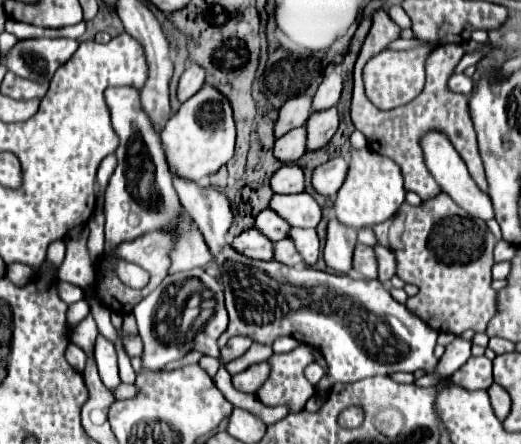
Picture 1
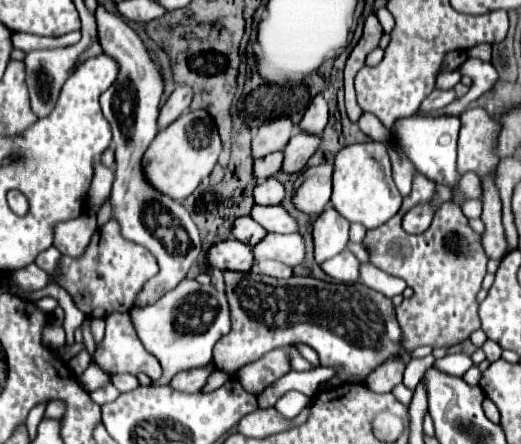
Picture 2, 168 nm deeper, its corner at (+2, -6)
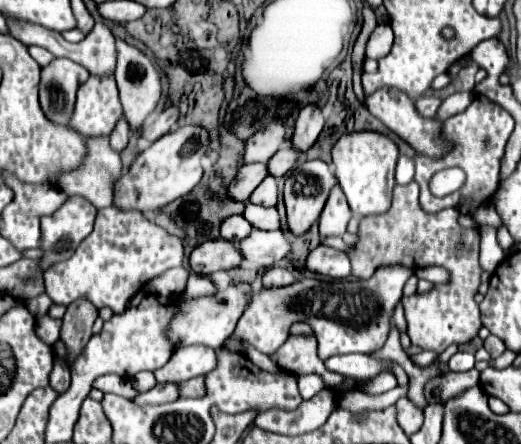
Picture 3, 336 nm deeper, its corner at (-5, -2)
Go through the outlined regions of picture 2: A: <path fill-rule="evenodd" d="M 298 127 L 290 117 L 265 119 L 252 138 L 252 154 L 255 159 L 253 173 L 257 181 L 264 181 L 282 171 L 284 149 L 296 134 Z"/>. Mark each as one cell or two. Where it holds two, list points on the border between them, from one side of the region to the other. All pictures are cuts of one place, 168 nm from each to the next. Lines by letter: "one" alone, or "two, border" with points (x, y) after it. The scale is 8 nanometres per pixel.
A: two, border (283, 150), (270, 152), (255, 160)

